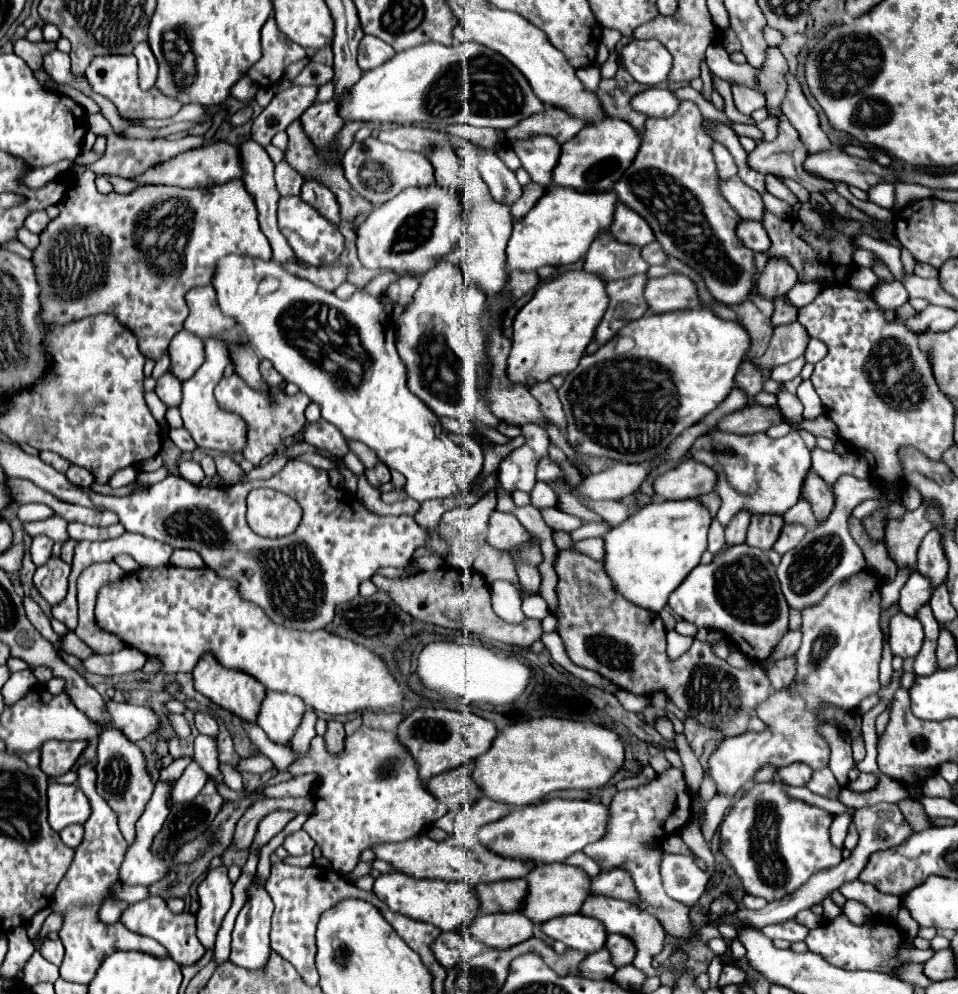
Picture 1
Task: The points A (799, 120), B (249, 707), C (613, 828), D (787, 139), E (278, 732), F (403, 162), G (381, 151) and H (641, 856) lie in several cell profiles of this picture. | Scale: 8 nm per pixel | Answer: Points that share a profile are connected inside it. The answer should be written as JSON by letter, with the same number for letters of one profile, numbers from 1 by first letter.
{"A":1,"B":2,"C":3,"D":4,"E":5,"F":6,"G":6,"H":3}

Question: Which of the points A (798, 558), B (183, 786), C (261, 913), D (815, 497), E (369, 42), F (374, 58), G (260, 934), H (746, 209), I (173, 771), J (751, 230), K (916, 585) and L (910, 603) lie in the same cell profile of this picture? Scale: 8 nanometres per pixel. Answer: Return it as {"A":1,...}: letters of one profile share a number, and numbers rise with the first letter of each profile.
{"A":1,"B":2,"C":3,"D":4,"E":5,"F":5,"G":3,"H":6,"I":7,"J":8,"K":9,"L":9}

